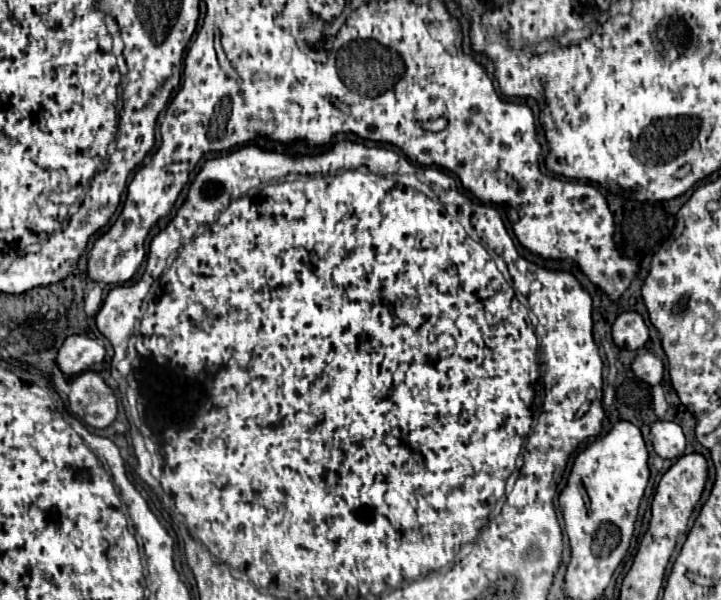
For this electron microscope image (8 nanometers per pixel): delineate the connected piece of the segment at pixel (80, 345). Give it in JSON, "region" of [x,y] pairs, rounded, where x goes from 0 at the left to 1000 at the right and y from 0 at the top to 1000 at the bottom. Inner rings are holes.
{"region":[[[119,557],[96,560],[82,590],[79,590],[79,610],[87,623],[104,627],[121,617],[129,607],[137,607],[146,597],[146,580],[140,570],[125,563]]]}

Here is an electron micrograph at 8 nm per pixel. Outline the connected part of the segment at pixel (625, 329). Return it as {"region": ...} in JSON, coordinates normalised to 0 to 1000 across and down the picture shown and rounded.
{"region":[[[867,520],[850,540],[850,567],[859,580],[883,583],[900,567],[900,547],[889,523]]]}

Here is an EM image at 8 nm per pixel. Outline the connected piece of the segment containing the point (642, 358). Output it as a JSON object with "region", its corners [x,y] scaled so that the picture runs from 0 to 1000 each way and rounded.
{"region":[[[889,587],[878,603],[878,620],[897,640],[914,640],[920,633],[920,603],[903,587]]]}

